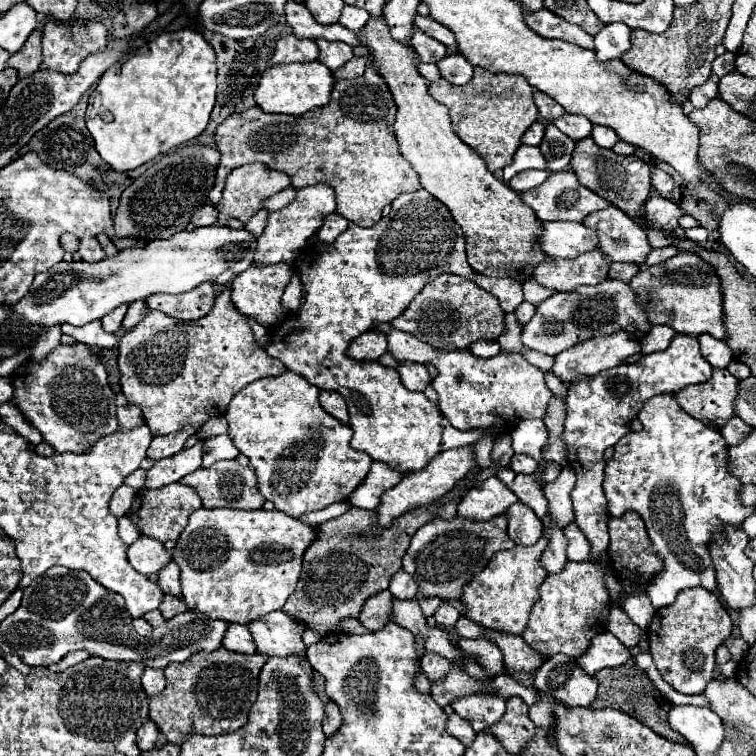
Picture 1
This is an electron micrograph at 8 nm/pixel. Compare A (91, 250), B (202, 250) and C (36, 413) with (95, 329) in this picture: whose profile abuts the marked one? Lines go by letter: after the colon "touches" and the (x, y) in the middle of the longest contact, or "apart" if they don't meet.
A: apart
B: touches (80, 325)
C: touches (87, 345)

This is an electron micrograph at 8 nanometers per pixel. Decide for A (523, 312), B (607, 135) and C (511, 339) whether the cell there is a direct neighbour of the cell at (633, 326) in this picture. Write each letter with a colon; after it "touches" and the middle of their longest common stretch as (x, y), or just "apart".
A: touches (531, 318)
B: apart
C: touches (521, 338)

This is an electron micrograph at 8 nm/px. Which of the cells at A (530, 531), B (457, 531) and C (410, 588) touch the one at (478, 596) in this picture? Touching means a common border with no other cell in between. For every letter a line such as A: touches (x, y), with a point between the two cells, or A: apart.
A: touches (530, 545)
B: touches (483, 568)
C: apart

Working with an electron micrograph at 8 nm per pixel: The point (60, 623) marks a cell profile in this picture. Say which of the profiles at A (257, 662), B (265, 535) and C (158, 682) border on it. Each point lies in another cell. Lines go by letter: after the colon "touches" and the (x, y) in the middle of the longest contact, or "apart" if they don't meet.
A: touches (192, 655)
B: touches (208, 615)
C: touches (154, 667)

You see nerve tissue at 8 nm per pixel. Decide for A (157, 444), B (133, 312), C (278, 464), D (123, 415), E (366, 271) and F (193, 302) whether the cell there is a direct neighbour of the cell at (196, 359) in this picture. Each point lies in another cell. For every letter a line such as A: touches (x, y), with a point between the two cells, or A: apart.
A: touches (176, 431)
B: touches (139, 322)
C: touches (249, 384)
D: touches (136, 404)
E: touches (275, 358)
F: touches (184, 320)

